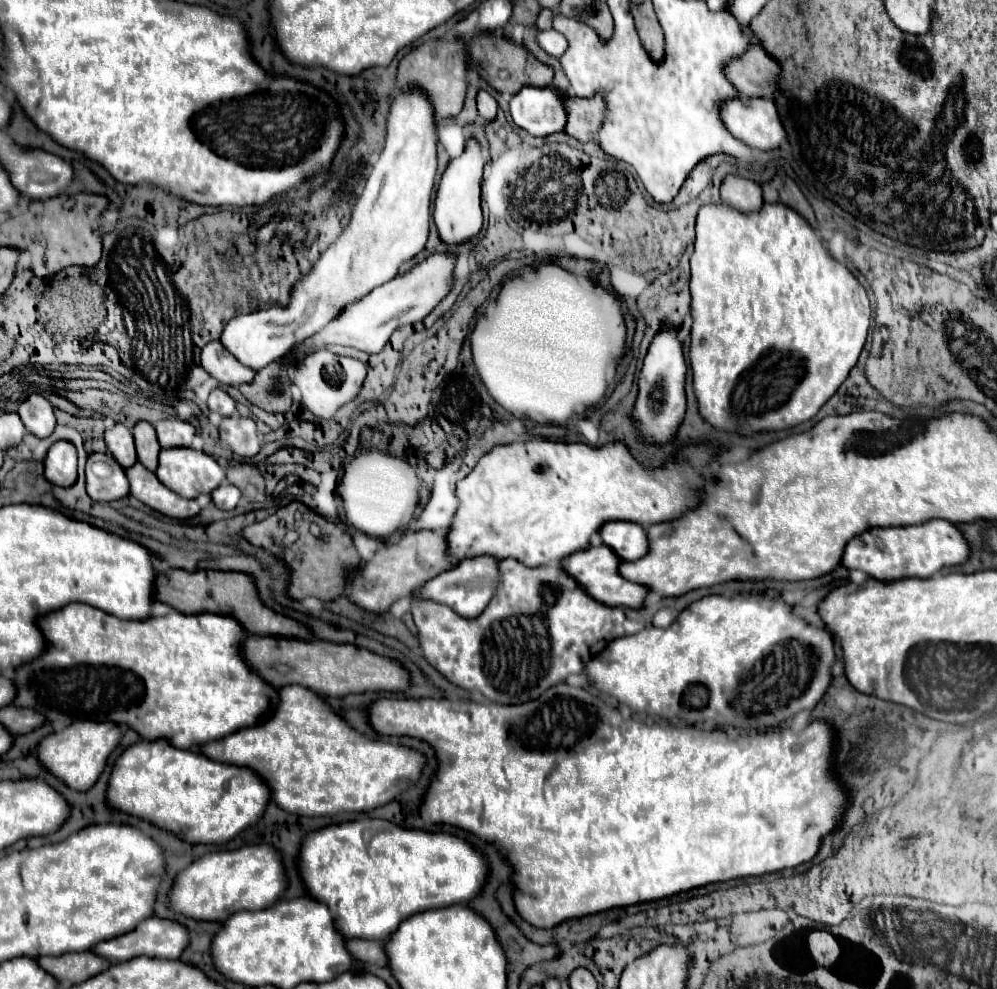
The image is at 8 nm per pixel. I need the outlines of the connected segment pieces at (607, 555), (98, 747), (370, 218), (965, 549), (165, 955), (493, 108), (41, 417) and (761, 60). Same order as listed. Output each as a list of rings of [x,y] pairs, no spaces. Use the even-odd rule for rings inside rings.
[[[599,545],[599,547],[589,547],[585,551],[577,551],[573,555],[569,555],[565,559],[565,569],[571,577],[575,577],[575,581],[579,581],[583,585],[583,589],[587,589],[587,593],[591,597],[595,597],[597,601],[605,603],[605,605],[617,605],[617,607],[631,607],[631,609],[641,609],[645,603],[645,597],[649,593],[649,589],[645,585],[627,581],[623,575],[619,575],[619,557],[615,557],[615,553],[611,553],[611,549],[607,545]]]
[[[73,721],[67,729],[51,733],[37,747],[39,761],[71,789],[87,791],[103,773],[109,755],[121,741],[121,727],[111,721]]]
[[[403,87],[391,105],[385,149],[377,159],[377,163],[371,165],[367,183],[363,187],[359,201],[353,207],[351,223],[345,227],[343,235],[335,241],[335,245],[331,245],[323,253],[323,257],[315,263],[311,273],[307,273],[307,277],[303,277],[293,287],[293,297],[287,307],[273,305],[267,309],[255,309],[251,313],[241,313],[235,315],[225,325],[219,341],[237,361],[247,365],[249,369],[257,369],[257,371],[263,369],[271,361],[285,355],[291,347],[319,333],[319,329],[323,329],[323,325],[327,325],[335,317],[335,313],[341,311],[345,305],[359,301],[371,289],[393,279],[397,275],[399,265],[415,257],[425,247],[429,235],[429,223],[431,223],[431,193],[437,173],[437,145],[439,145],[439,123],[427,91],[423,91],[421,87]]]
[[[931,519],[923,525],[907,527],[873,527],[853,537],[843,553],[843,565],[847,569],[863,569],[869,577],[891,581],[901,577],[931,577],[941,567],[961,565],[969,557],[969,543],[963,533],[951,521]]]
[[[149,917],[147,921],[139,923],[133,931],[109,939],[109,941],[101,941],[99,945],[93,947],[93,953],[103,955],[105,959],[109,957],[113,963],[117,961],[129,961],[133,957],[139,955],[147,955],[147,957],[161,957],[161,959],[179,959],[179,955],[185,951],[185,947],[189,945],[189,929],[185,925],[181,925],[179,921],[171,921],[171,919],[161,919],[161,917]]]
[[[481,89],[479,95],[477,95],[477,109],[487,121],[493,121],[495,115],[497,115],[497,101],[495,101],[495,97],[491,93],[487,93],[485,89]]]
[[[31,393],[19,407],[19,417],[23,419],[27,431],[37,437],[49,437],[55,429],[55,415],[53,405],[39,393]]]
[[[749,43],[747,51],[735,59],[731,59],[725,67],[725,77],[735,85],[735,89],[739,93],[743,93],[745,97],[767,97],[771,99],[775,89],[777,89],[777,81],[775,77],[779,75],[779,65],[775,61],[771,61],[771,57],[763,51],[763,47],[755,45],[755,43]]]

